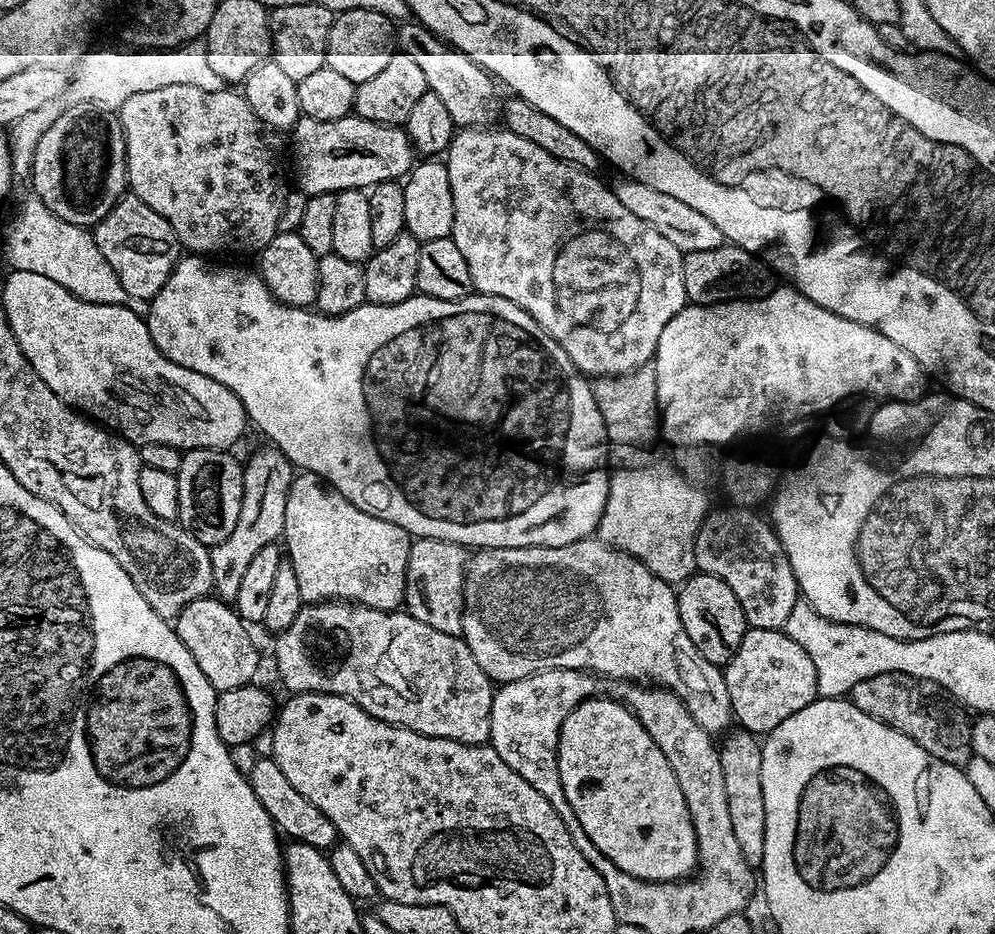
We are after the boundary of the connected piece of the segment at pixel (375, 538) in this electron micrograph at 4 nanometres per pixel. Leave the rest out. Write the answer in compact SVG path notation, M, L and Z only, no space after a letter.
M301 471L295 477L290 486L290 494L286 498L286 522L284 523L284 534L282 537L283 547L286 549L286 560L294 566L294 574L298 574L298 590L300 591L301 601L319 602L321 600L350 600L354 604L365 604L374 610L386 610L387 612L397 611L404 603L404 587L406 586L406 566L410 558L410 546L413 537L409 536L402 526L394 522L386 522L382 518L374 518L358 506L354 506L343 494L336 491L335 488L324 483L320 477L312 472Z

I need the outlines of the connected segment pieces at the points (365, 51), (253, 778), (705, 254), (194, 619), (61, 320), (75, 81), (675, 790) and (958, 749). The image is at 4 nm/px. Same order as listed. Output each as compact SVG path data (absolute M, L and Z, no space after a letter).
M346 10L333 19L328 39L327 67L338 70L356 85L374 78L390 62L393 52L397 51L397 29L388 17L374 10Z
M262 758L254 762L254 770L250 770L247 778L249 789L258 798L258 802L262 802L266 814L270 814L277 833L285 837L288 835L289 841L309 844L321 850L331 849L337 843L338 833L334 822L330 822L330 818L326 818L326 814L322 814L322 810L318 810L314 802L302 798L302 794L294 790L294 786L286 779L286 774L282 774L282 769L278 767L276 760Z
M727 242L714 250L685 252L682 262L682 278L686 281L686 294L693 304L719 304L726 300L751 300L767 296L778 287L778 280L773 269L769 268L759 256L742 250L737 244Z
M211 595L198 598L180 611L180 615L174 621L174 627L176 637L180 639L182 646L186 646L186 650L190 650L190 658L194 658L194 662L198 662L198 670L202 670L202 674L206 674L210 686L216 689L217 693L241 688L244 684L251 684L257 679L256 671L260 668L260 652L256 649L251 634L248 633L251 632L249 625L240 619L240 615L231 603L213 598Z
M12 270L9 273L9 276L4 280L2 306L6 310L10 330L14 330L14 338L18 338L18 346L22 346L22 354L26 354L30 366L34 366L38 378L42 378L42 382L46 382L46 386L50 386L50 390L54 390L54 394L58 394L58 398L62 398L62 402L66 402L77 412L91 418L95 423L115 432L116 435L124 437L131 444L137 446L162 442L162 446L174 446L181 450L189 448L228 450L233 447L231 444L243 434L246 417L240 399L226 386L222 386L222 382L214 382L214 378L206 378L206 374L186 370L186 366L178 366L178 362L170 362L170 358L163 356L154 346L154 338L150 338L148 321L145 317L134 314L134 310L130 310L121 304L86 302L82 298L70 294L66 290L66 286L58 286L58 282L46 278L46 274L33 274L30 270Z
M181 46L159 50L123 50L124 52L92 52L88 50L75 61L76 73L70 76L66 93L68 104L101 104L119 110L126 98L161 86L198 86L202 90L226 87L218 73L206 62L206 51L200 46Z
M604 694L597 695L590 700L583 700L568 715L566 722L562 722L558 742L558 774L562 778L562 790L566 790L566 802L570 802L570 806L574 806L574 814L578 814L578 822L582 822L582 830L586 830L590 842L594 842L594 846L598 846L598 850L602 850L602 854L606 854L606 858L610 858L610 862L614 862L614 866L618 866L618 870L626 870L626 874L630 874L634 878L657 880L658 882L682 880L691 877L697 871L700 854L696 841L696 830L690 810L686 806L686 798L682 794L682 786L678 786L678 778L674 774L670 762L666 762L666 754L662 754L662 750L658 750L658 742L654 742L654 738L650 738L650 734L646 734L646 726L642 726L642 722L638 722L635 714L619 700L611 699Z
M901 672L874 674L874 678L866 678L852 688L850 699L862 714L870 714L870 718L906 734L906 738L914 738L922 750L942 762L950 762L950 766L964 768L974 754L969 713L934 682Z

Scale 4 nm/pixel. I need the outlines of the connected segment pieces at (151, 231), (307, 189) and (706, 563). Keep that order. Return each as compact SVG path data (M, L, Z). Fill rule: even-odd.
M131 194L124 195L116 203L114 210L110 210L110 214L106 214L102 222L94 225L94 235L98 250L102 250L106 262L110 262L110 270L118 274L118 282L122 282L122 290L126 290L126 294L130 294L133 300L151 302L166 286L170 274L176 268L176 263L182 259L182 249L174 230L170 230L170 222L166 222L162 214L154 214L154 210L146 206L146 202Z
M355 114L338 118L334 122L318 122L309 116L301 116L296 127L291 129L291 136L292 156L296 159L295 187L307 197L327 192L335 194L351 188L371 190L375 184L381 184L387 180L399 181L407 177L414 167L414 153L410 138L403 127L395 124L370 122Z
M748 506L713 507L708 517L702 522L696 539L696 566L703 575L717 576L734 590L738 602L748 619L749 628L783 629L786 618L790 618L790 610L798 603L798 589L794 570L790 566L790 558L776 537L776 529L767 519L764 520Z

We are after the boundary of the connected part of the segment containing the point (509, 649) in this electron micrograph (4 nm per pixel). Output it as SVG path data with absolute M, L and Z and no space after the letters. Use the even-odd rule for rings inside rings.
M599 538L579 540L566 546L530 546L529 548L482 548L473 551L468 558L468 567L464 570L464 613L462 614L462 639L470 646L470 654L474 654L474 662L482 666L488 679L497 685L509 684L511 680L521 680L535 672L551 668L569 668L584 670L601 677L608 676L609 681L627 680L629 682L647 682L652 686L669 689L684 705L696 722L707 732L724 734L729 731L734 717L730 706L730 693L726 690L724 674L719 664L711 664L690 642L690 634L682 626L682 618L678 614L677 589L662 578L658 578L638 558L620 552L604 544Z

